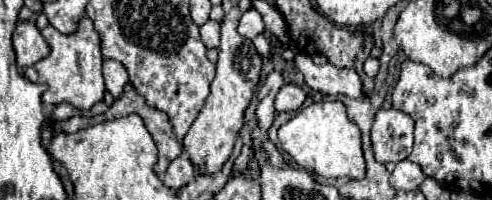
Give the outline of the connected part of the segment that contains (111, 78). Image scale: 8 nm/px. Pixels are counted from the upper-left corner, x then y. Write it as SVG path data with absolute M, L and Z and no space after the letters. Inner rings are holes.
M105 59L105 63L103 63L103 77L105 77L105 87L107 87L107 91L109 91L115 99L121 97L123 87L125 87L125 83L129 81L127 69L125 69L119 61Z

